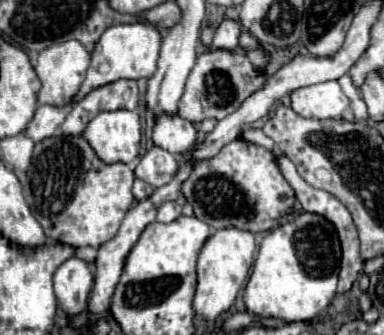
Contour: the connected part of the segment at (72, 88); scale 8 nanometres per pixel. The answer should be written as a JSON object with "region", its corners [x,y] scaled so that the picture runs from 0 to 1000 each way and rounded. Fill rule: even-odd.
{"region":[[[203,122],[141,128],[141,134],[120,140],[115,152],[104,152],[99,194],[94,194],[94,224],[109,242],[109,266],[99,278],[99,307],[104,313],[141,313],[141,319],[182,313],[203,278],[203,260],[214,254],[214,242],[224,230],[229,194],[234,194],[234,158]]]}

